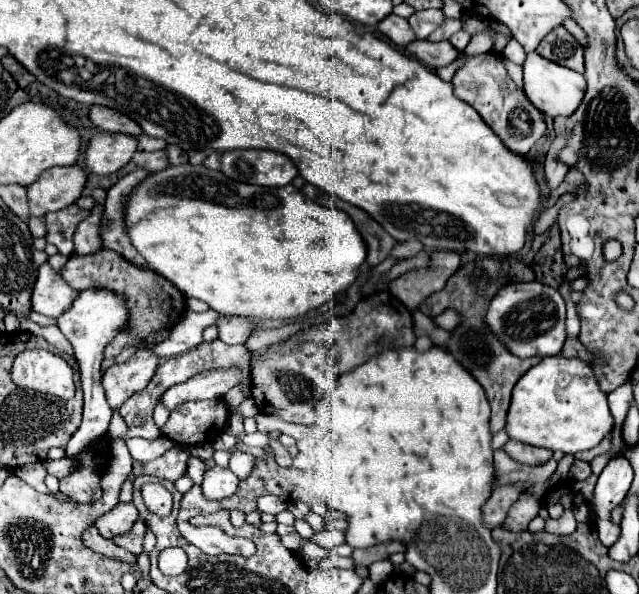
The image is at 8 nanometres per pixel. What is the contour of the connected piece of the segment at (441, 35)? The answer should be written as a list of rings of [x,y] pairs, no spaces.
[[[446,17],[446,19],[442,21],[442,25],[440,25],[428,39],[430,39],[430,41],[450,39],[456,31],[460,31],[460,27],[462,27],[462,21],[460,21],[460,19],[450,19],[450,17]]]

